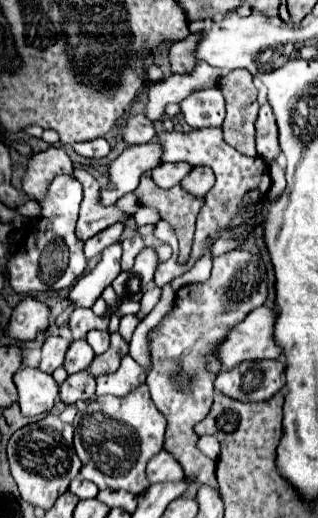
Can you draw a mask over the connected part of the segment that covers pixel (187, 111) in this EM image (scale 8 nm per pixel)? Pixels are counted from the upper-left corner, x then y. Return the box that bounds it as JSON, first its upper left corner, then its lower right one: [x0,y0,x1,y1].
[181,87,225,127]

